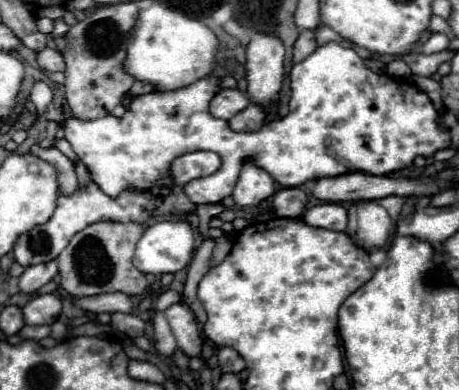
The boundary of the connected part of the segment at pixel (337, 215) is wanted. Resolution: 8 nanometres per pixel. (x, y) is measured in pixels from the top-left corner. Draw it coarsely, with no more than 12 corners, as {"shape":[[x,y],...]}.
{"shape":[[317,204],[303,220],[317,228],[345,230],[341,204]]}

